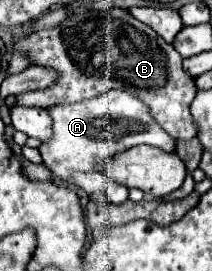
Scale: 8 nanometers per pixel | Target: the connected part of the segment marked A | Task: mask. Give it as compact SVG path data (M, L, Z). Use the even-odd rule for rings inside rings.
M110 89L78 103L52 105L48 107L48 113L54 121L54 137L52 141L42 143L38 151L42 163L66 185L74 185L72 173L76 171L104 171L110 177L110 161L114 155L134 145L156 145L162 151L174 151L176 145L176 141L150 119L148 107L122 89Z

